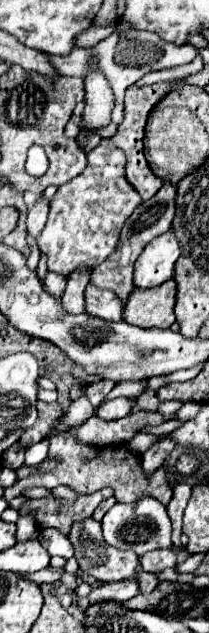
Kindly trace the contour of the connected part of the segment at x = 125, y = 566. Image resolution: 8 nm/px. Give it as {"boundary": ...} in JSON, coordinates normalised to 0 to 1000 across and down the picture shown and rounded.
{"boundary":[[[411,818],[392,825],[354,825],[335,831],[325,850],[354,863],[354,878],[383,891],[383,900],[402,900],[411,907],[450,910],[478,919],[565,919],[565,916],[603,916],[603,913],[641,913],[670,894],[670,882],[660,875],[622,875],[622,872],[584,872],[565,866],[507,863],[507,856],[488,853],[478,844],[478,825],[459,825],[450,818]]]}

